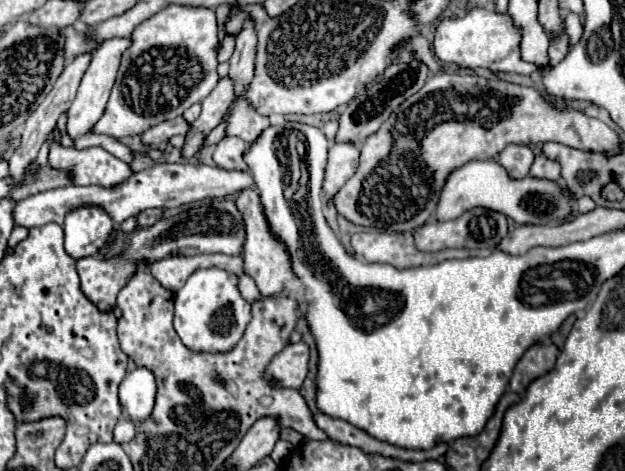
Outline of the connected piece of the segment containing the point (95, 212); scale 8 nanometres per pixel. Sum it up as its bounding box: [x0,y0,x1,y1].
[64,204,114,260]

